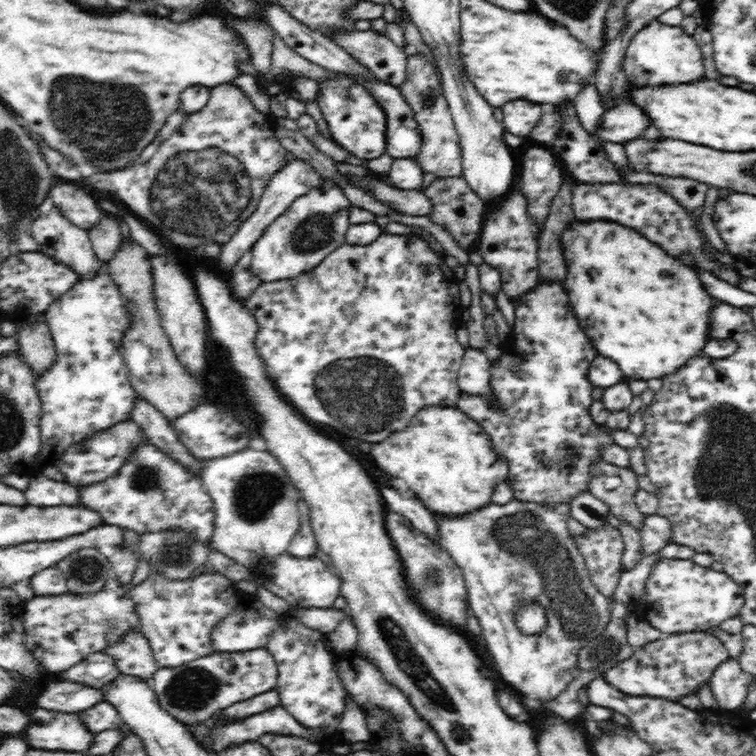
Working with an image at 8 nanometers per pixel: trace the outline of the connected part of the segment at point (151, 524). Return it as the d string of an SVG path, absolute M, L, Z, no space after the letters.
M148 440L131 452L116 474L79 490L81 504L95 510L106 525L140 533L182 529L194 533L202 543L211 541L214 507L201 479Z

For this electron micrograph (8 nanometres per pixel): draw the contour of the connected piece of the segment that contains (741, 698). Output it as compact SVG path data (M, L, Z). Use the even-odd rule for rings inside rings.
M729 657L726 662L722 660L718 664L710 678L709 687L722 711L734 713L743 706L752 678L740 666L738 659Z

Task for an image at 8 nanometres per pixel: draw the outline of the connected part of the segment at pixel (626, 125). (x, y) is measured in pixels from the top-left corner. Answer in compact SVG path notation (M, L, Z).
M622 104L616 108L606 109L600 118L595 136L599 140L620 144L638 138L648 126L650 120L646 114L642 114L642 108L634 104Z

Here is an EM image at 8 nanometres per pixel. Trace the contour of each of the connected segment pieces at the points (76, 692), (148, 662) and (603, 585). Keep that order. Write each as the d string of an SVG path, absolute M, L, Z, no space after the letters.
M50 682L38 696L38 706L44 710L56 710L74 714L104 701L102 690L84 686L79 682Z
M130 629L120 640L102 652L111 656L121 673L150 681L159 669L147 638L138 629Z
M603 523L601 527L587 528L582 536L573 538L584 559L589 577L600 594L613 596L622 566L624 541L618 528Z

